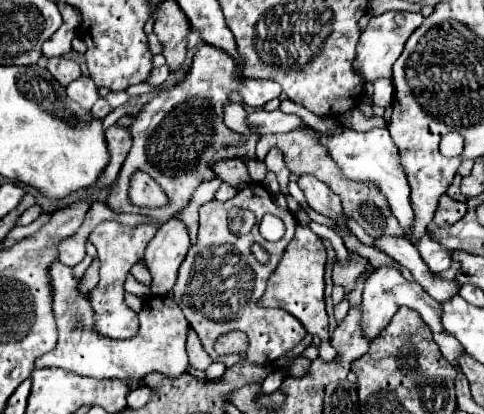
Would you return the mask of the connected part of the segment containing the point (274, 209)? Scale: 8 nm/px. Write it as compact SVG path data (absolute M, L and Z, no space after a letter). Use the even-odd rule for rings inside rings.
M251 182L249 186L241 188L235 198L227 202L211 200L199 208L199 236L195 244L191 244L181 268L179 268L179 278L173 288L173 300L181 306L189 326L193 332L199 336L205 352L213 358L213 362L223 362L227 368L239 362L239 354L231 356L219 356L213 350L213 342L231 330L241 330L247 334L249 346L247 346L247 360L255 364L273 364L277 358L287 354L293 346L297 346L303 336L307 334L301 322L297 322L289 312L281 308L261 308L257 306L257 300L265 292L267 278L275 270L281 252L285 246L291 242L295 230L295 218L289 210L283 210L275 204L273 196L265 188L265 184ZM231 206L247 208L255 212L257 224L253 226L253 232L247 236L233 234L227 228L227 212ZM265 214L275 214L283 220L285 224L285 236L279 242L267 242L259 234L259 220ZM259 244L269 252L269 262L261 264L255 260L251 246Z

